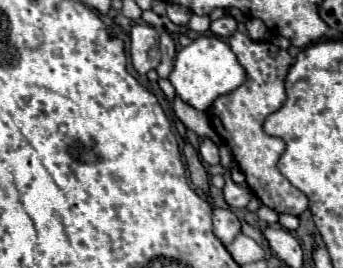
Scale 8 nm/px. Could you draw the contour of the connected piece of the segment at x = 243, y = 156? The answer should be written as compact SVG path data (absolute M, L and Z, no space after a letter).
M236 32L228 44L236 54L238 62L246 68L248 78L240 88L220 96L212 104L212 108L208 110L210 122L218 132L218 136L222 138L222 142L230 146L232 156L238 162L238 168L246 176L246 184L256 194L256 198L278 214L300 216L308 208L308 198L304 192L294 188L276 168L276 162L282 156L286 144L282 138L268 136L262 128L266 116L276 112L286 100L284 80L286 80L288 68L292 66L292 58L286 50L270 42L256 42L242 32Z

